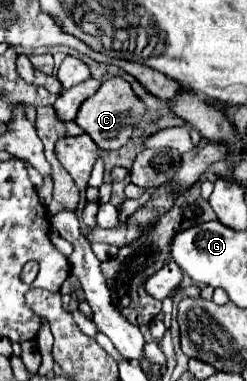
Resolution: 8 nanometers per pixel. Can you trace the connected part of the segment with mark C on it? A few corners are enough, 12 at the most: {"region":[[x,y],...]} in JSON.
{"region":[[110,78],[74,120],[98,144],[118,150],[146,106],[128,82]]}

